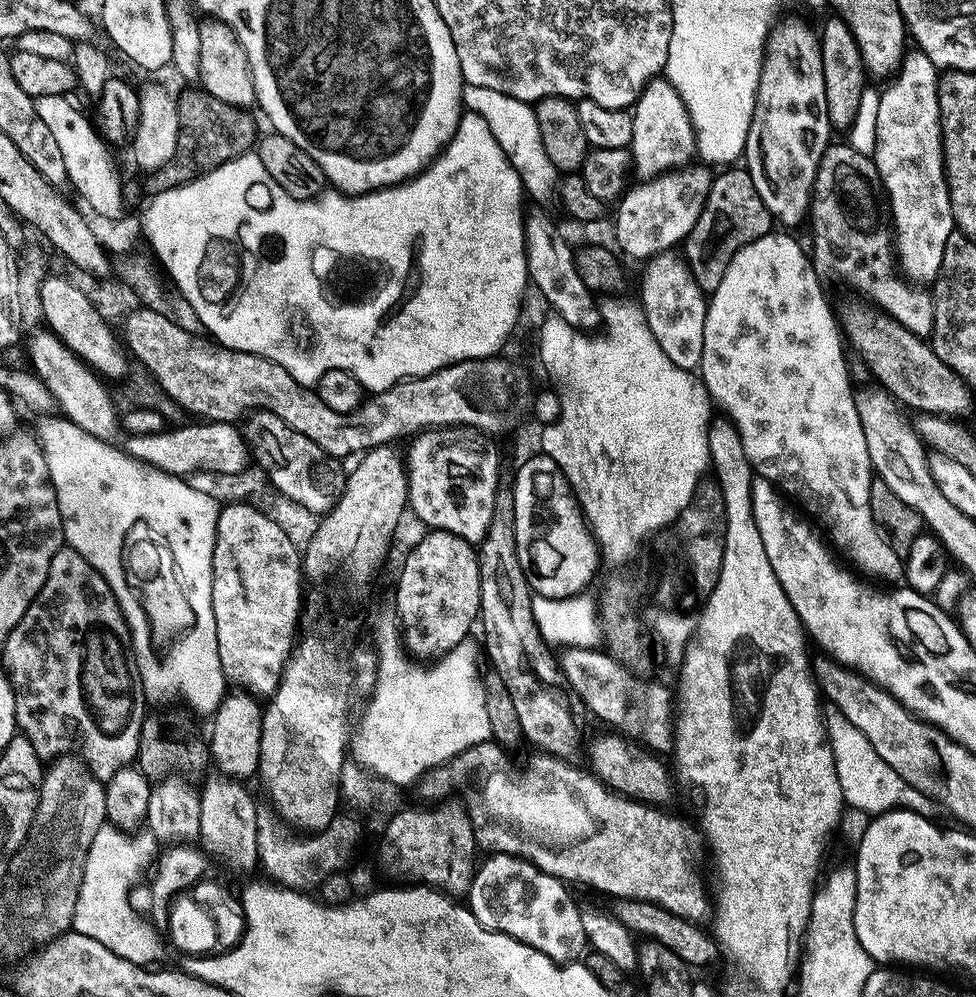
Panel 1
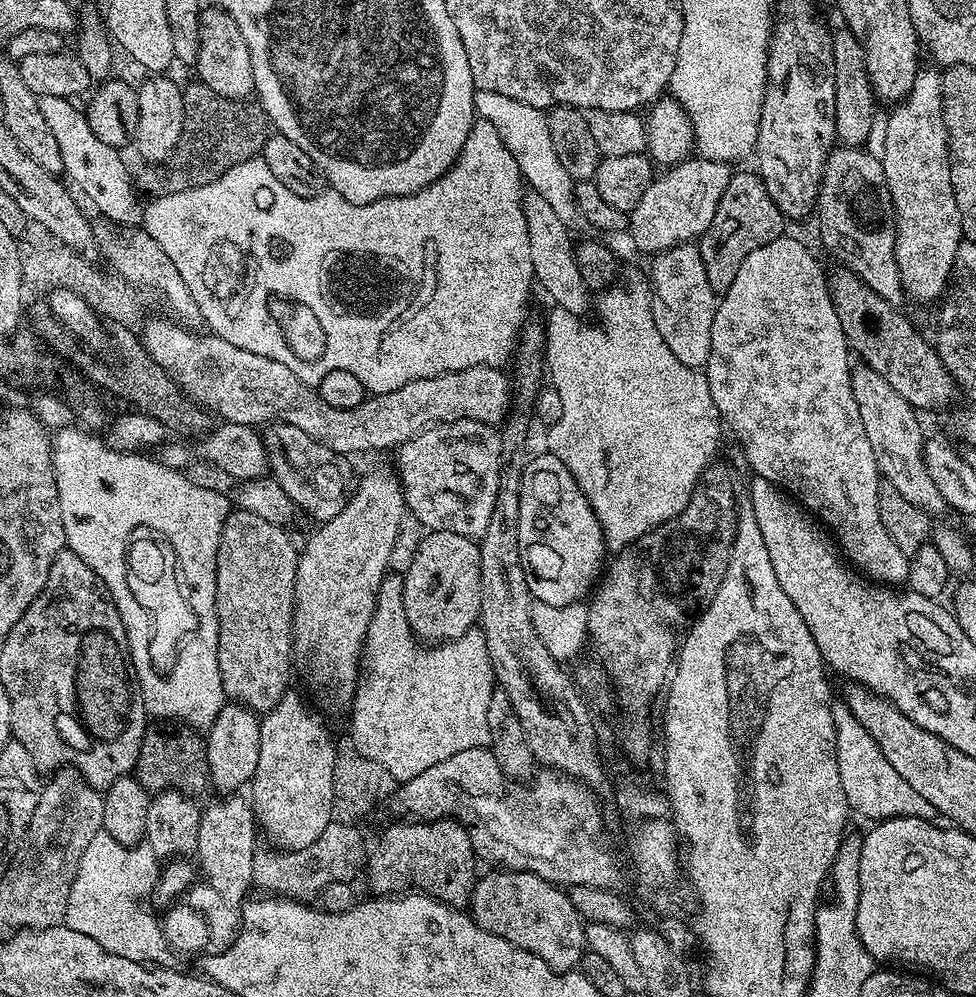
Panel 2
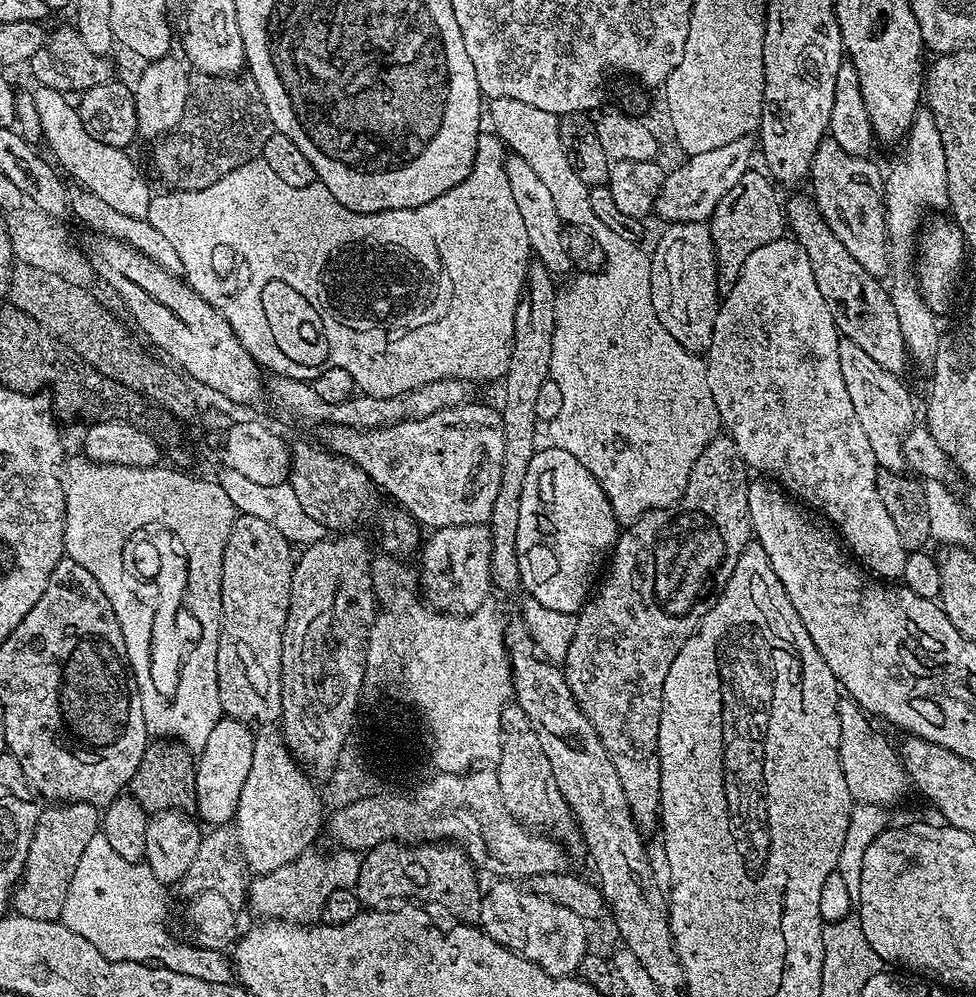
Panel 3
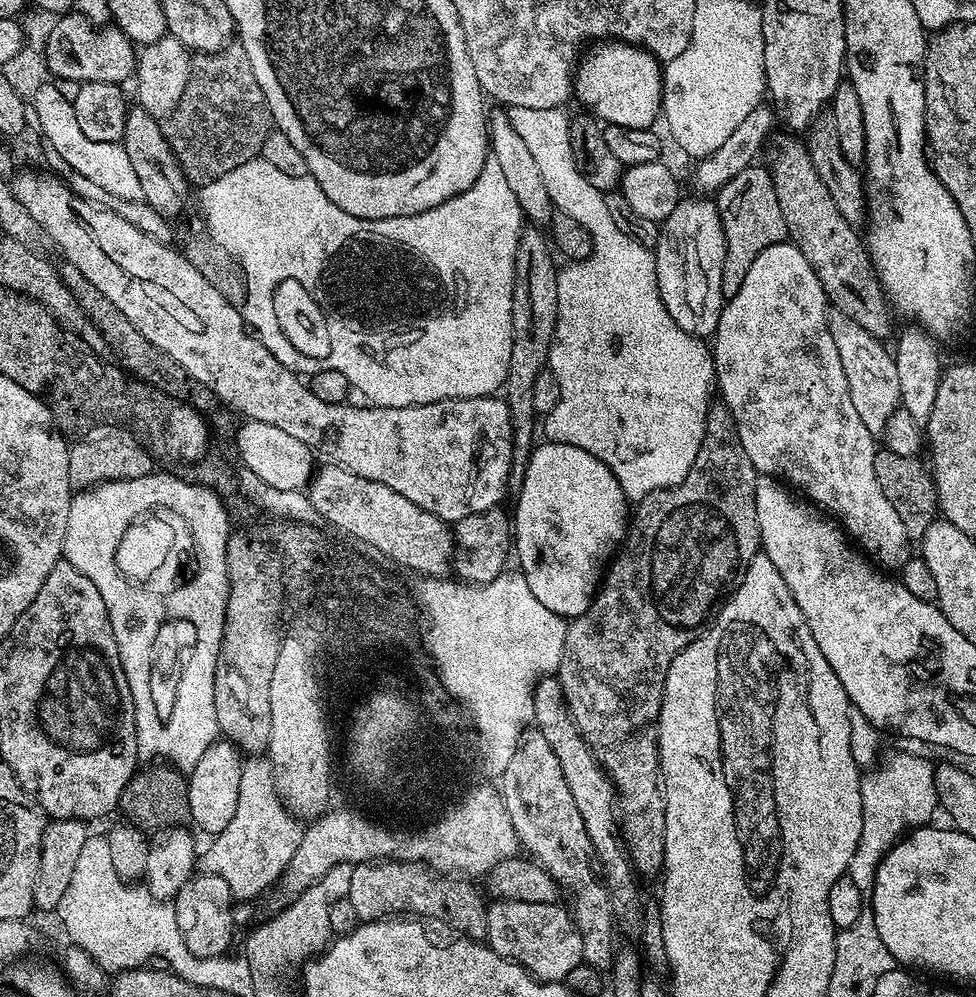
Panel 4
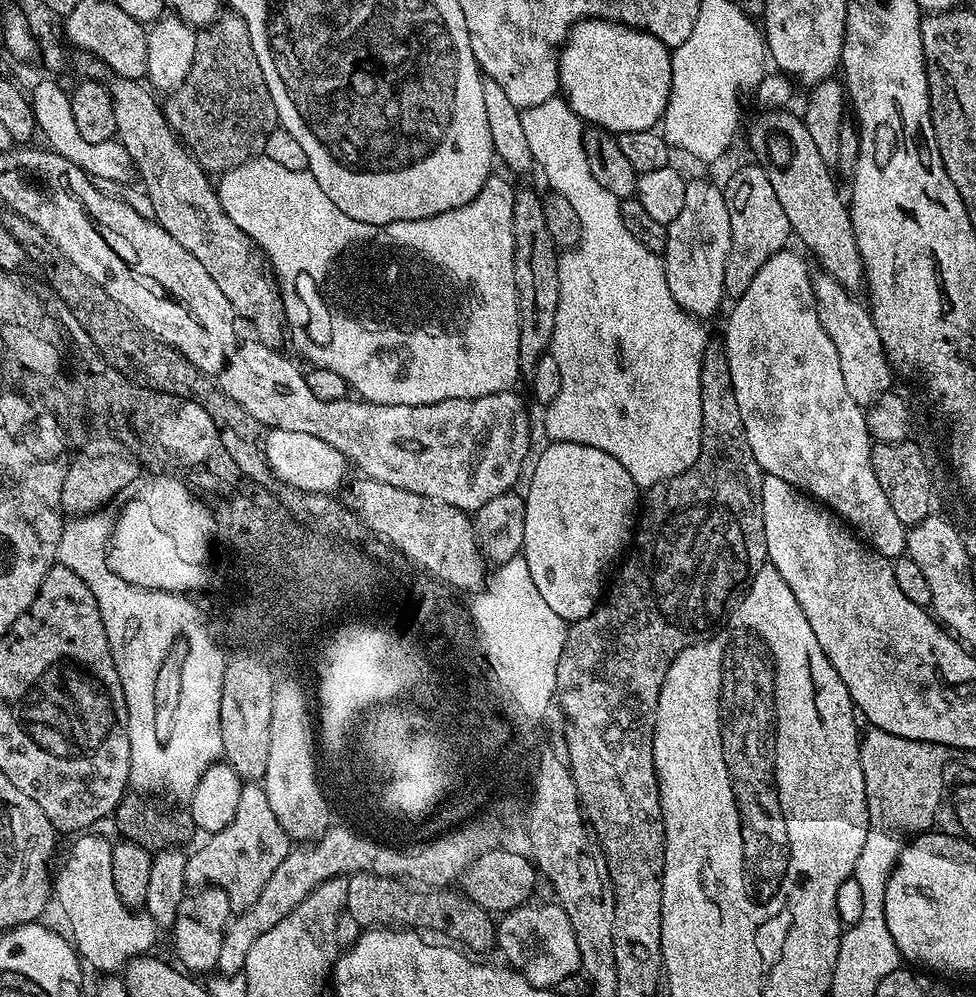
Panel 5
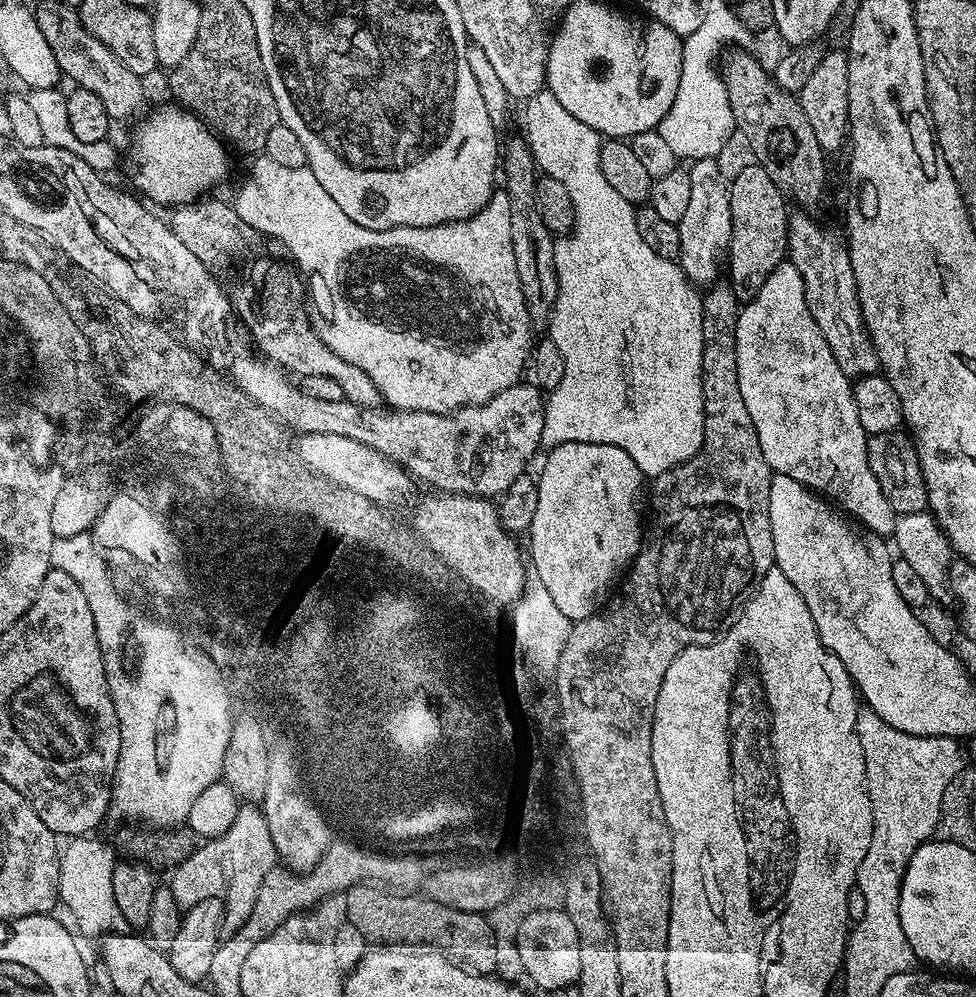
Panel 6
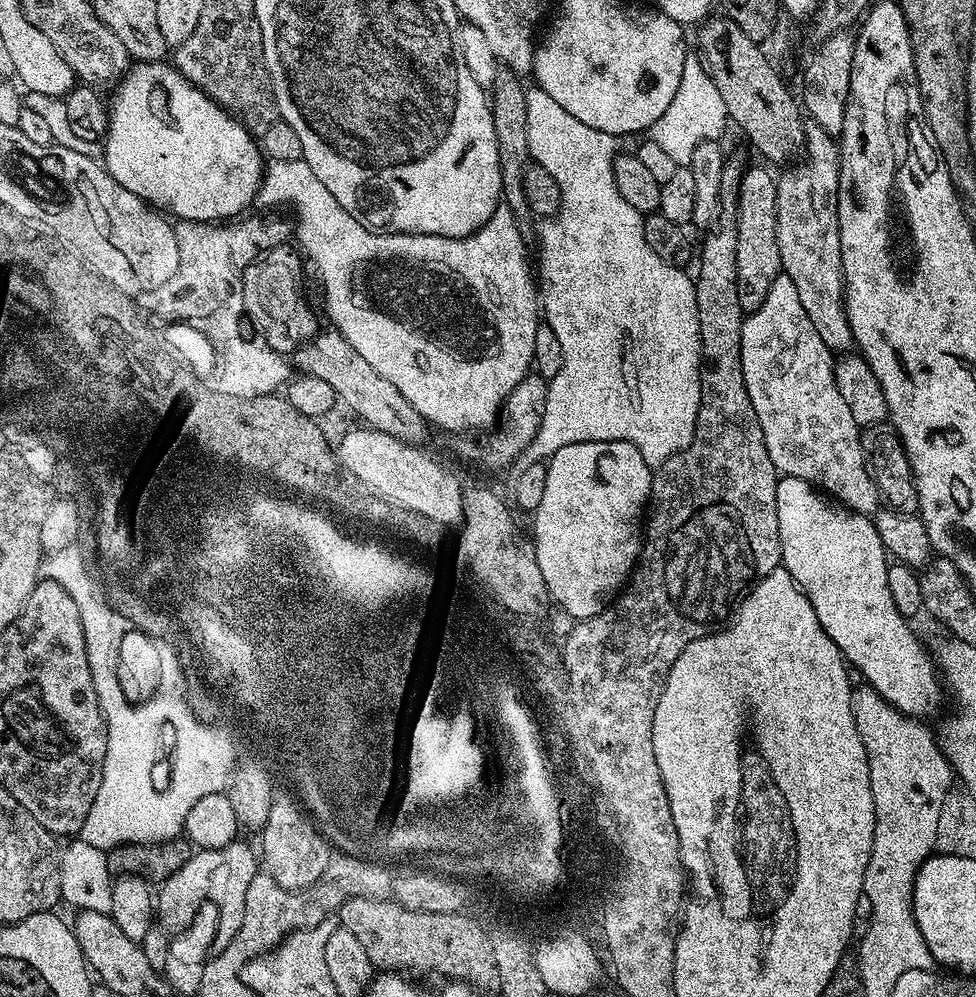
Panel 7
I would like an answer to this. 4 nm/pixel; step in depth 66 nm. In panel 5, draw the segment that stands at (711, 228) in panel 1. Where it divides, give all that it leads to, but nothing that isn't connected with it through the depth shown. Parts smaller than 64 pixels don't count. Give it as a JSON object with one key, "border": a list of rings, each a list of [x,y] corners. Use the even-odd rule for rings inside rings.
{"border":[[[749,162],[740,168],[723,185],[723,192],[730,214],[730,252],[726,258],[724,295],[729,301],[736,301],[754,282],[754,274],[762,270],[766,258],[785,251],[789,247],[788,236],[793,235],[790,222],[778,203],[778,194],[770,178],[766,178],[766,170],[755,162]]]}

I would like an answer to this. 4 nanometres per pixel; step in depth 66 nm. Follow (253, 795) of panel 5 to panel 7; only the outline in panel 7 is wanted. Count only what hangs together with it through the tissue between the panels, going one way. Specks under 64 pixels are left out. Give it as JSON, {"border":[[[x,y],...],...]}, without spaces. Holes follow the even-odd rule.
{"border":[[[233,842],[224,848],[206,848],[197,851],[190,858],[190,862],[182,866],[182,870],[170,874],[170,878],[159,885],[158,920],[165,929],[186,929],[194,922],[194,914],[198,914],[200,907],[206,903],[216,904],[220,917],[218,934],[212,943],[212,952],[221,952],[226,950],[226,946],[230,946],[234,934],[242,930],[246,914],[246,892],[258,871],[258,856],[254,848],[252,853],[250,845],[240,843]]]}

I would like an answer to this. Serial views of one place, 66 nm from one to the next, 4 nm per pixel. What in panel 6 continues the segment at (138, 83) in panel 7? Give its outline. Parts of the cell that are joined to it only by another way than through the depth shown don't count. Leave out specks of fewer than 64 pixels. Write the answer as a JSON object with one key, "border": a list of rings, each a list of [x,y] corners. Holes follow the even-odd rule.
{"border":[[[175,107],[160,108],[149,120],[142,121],[130,141],[130,147],[136,151],[136,157],[130,161],[132,184],[141,197],[149,196],[144,198],[153,205],[191,204],[211,193],[208,191],[228,176],[225,141],[195,112]]]}

